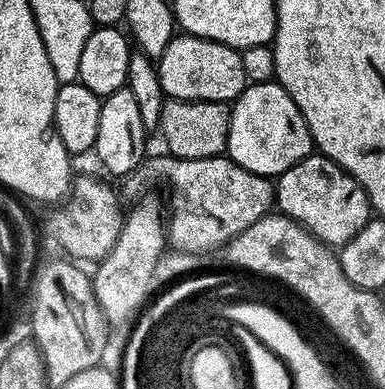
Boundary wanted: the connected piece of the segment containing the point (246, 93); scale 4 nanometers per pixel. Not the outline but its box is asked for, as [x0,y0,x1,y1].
[226,80,313,179]

